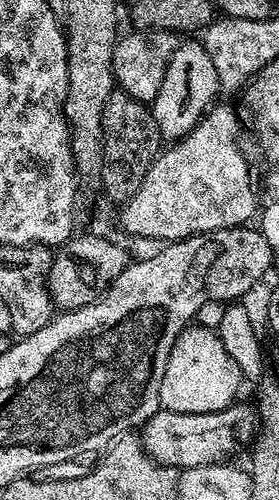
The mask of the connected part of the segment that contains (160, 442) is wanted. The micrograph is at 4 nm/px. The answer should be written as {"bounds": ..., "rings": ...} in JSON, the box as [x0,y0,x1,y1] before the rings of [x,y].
{"bounds":[140,403,259,471],"rings":[[[235,403],[226,409],[207,413],[159,408],[140,426],[140,440],[150,458],[181,471],[201,465],[217,465],[223,459],[233,458],[230,456],[241,449],[249,450],[257,438],[259,428],[258,411],[253,404]]]}

